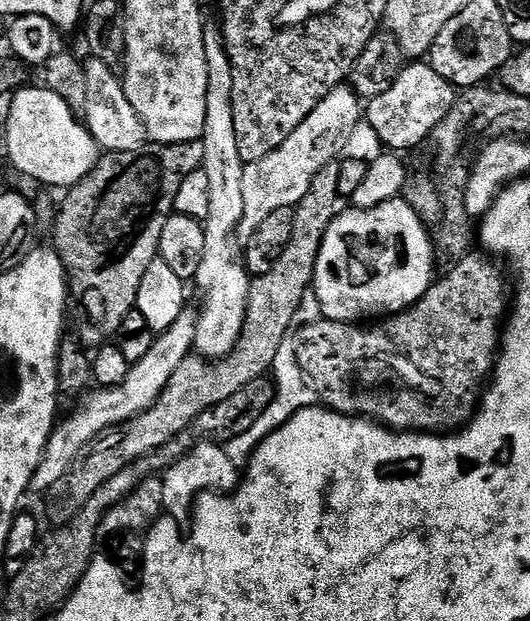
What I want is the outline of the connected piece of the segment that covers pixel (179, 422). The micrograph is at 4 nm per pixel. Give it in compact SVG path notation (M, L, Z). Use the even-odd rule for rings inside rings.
M340 163L324 166L316 178L312 178L312 186L308 186L308 194L300 198L294 208L292 222L292 242L284 246L284 254L280 254L280 262L268 270L268 274L251 279L248 294L248 310L244 318L244 326L236 346L228 356L220 360L207 362L202 358L188 358L178 367L176 374L168 382L166 389L156 398L151 408L125 420L112 428L101 432L72 462L68 474L56 482L50 491L45 493L46 512L50 515L51 525L57 526L72 522L88 498L112 478L112 474L120 474L124 466L135 464L143 456L163 448L172 438L187 431L194 419L204 410L215 408L224 398L232 398L236 390L244 390L248 382L263 379L273 369L276 354L280 346L291 335L294 328L296 310L300 310L300 298L311 291L314 283L314 271L320 254L320 246L324 242L324 234L328 226L338 217L343 207L344 198L340 194Z

